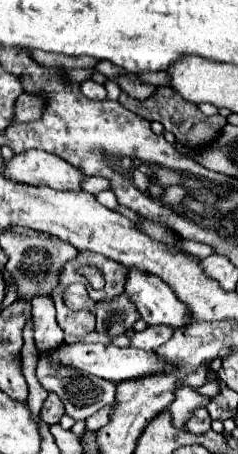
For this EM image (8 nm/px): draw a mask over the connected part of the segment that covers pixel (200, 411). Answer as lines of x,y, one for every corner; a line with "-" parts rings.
197,407
193,411
193,415
189,417
189,421
185,423
185,429
195,433
195,435
201,435
203,431
209,431
211,429
211,417
207,415
207,409
205,407

